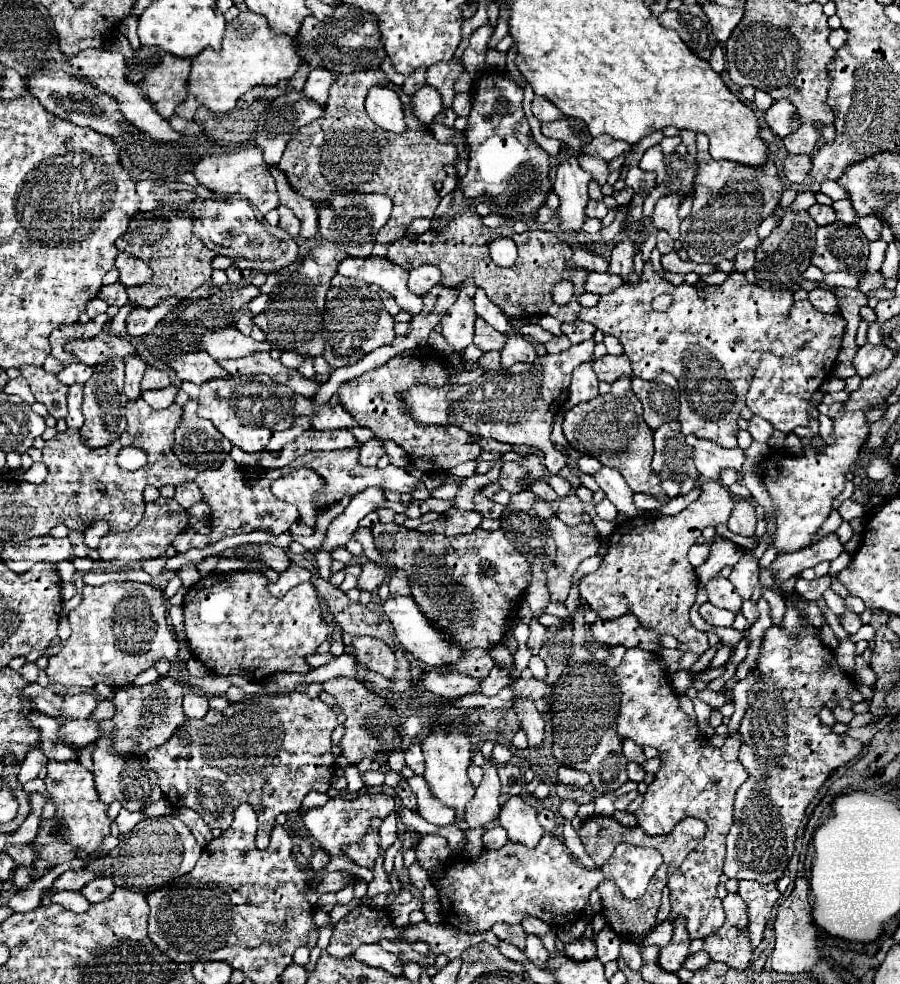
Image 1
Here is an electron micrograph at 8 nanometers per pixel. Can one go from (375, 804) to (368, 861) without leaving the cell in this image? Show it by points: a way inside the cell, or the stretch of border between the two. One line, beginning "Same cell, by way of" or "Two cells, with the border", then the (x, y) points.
Two cells, with the border (344, 855), (342, 850), (344, 846), (358, 843), (366, 836), (370, 828), (370, 822), (374, 818), (382, 818)

